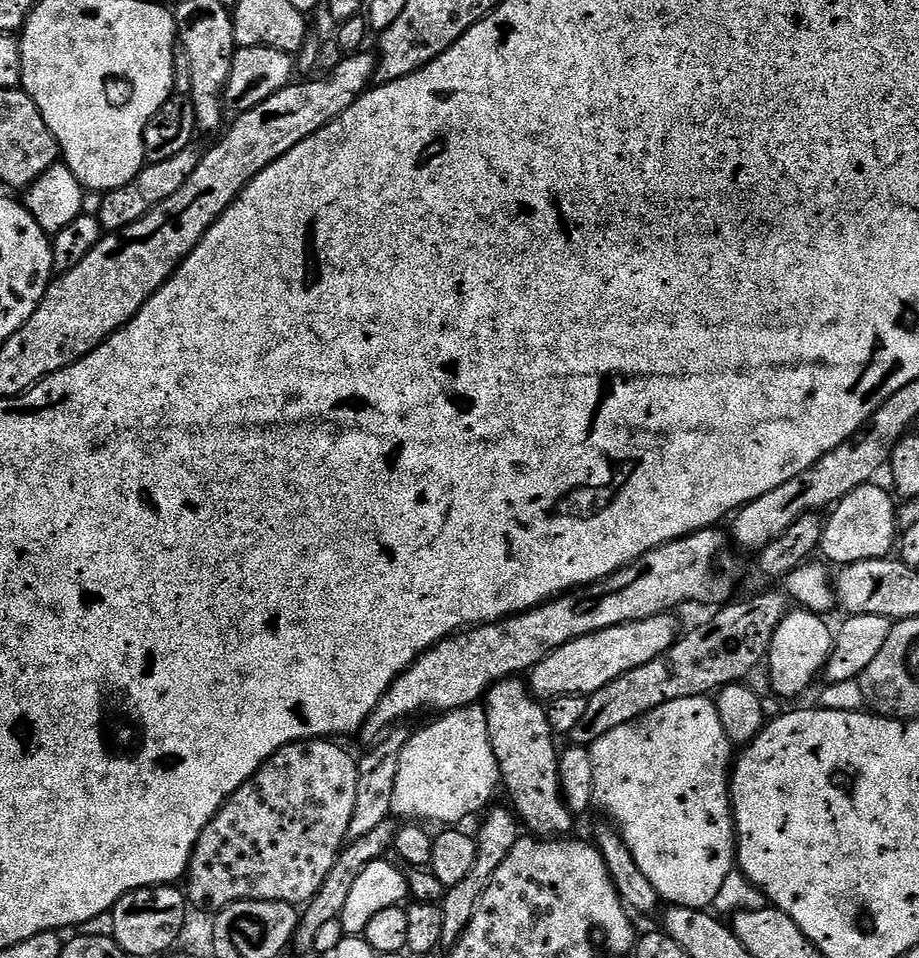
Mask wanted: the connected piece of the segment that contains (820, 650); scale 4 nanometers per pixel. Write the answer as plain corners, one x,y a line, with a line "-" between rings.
807,610
789,611
786,618
782,618
782,622
776,630
774,630
774,638
772,645
766,657
766,669
772,675
772,688
780,696
800,696
812,684
815,676
819,677
824,671
824,666
828,662
828,656
832,652
832,642
834,639
833,629
828,629
828,624
823,615
809,612

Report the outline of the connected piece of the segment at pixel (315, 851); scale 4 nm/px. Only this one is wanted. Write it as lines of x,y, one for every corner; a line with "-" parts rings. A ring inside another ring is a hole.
332,738
299,740
293,744
288,744
282,750
275,752
221,806
219,814
202,830
202,834
192,851
192,861
188,863
188,871
186,873
186,885
188,884
188,888
186,887
186,895
188,897
188,903
193,909
212,908
211,910
219,910
239,900
277,900
278,902
304,906
307,905
313,896
318,894
322,882
326,882
326,874
330,874
330,866
334,866
334,862
340,856
340,849
344,847
348,840
350,818
354,818
354,801
358,798
358,760
355,755
352,757
340,744
343,743
337,742

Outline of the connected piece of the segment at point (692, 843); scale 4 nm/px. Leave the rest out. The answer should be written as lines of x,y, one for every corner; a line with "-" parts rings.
711,695
674,698
674,702
658,706
634,723
602,734
588,753
590,762
594,762
595,807
609,816
605,817
626,842
634,862
658,890
661,901
677,908
711,909
722,882
726,882
726,874
738,864
736,823
728,795
734,745
726,738
726,730
722,730
715,699

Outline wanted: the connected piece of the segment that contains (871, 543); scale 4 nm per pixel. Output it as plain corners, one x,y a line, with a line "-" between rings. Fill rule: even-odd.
873,482
858,486
858,490
846,494
846,498
827,513
819,547
825,561
833,560
836,566
843,566
863,560
883,560
893,555
898,544
898,504
887,487
878,485

